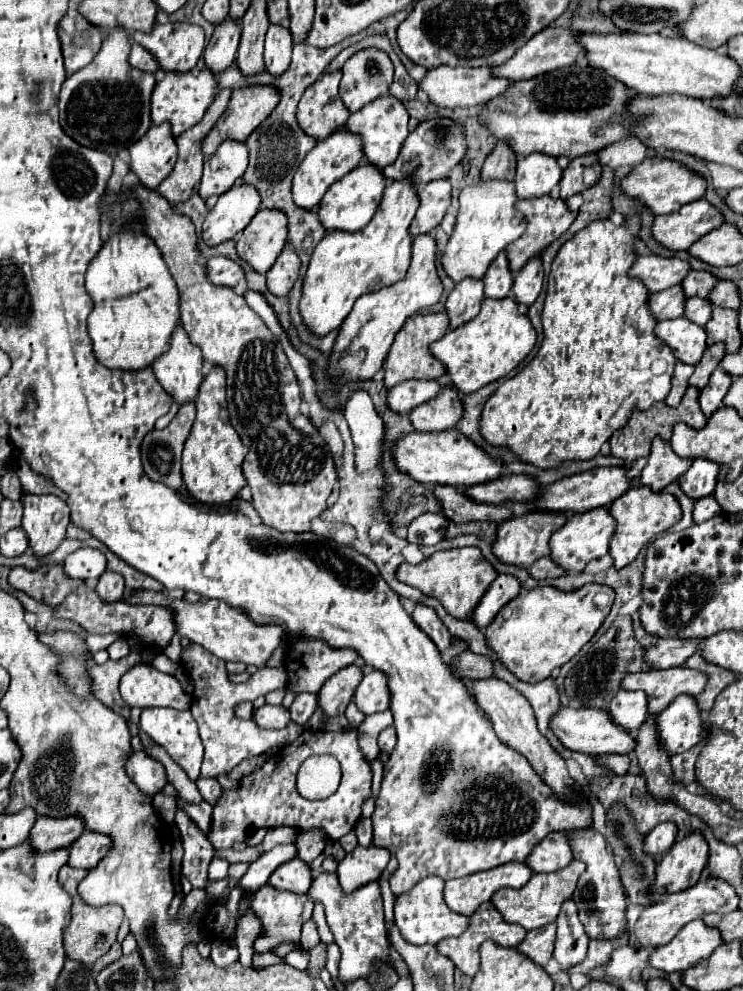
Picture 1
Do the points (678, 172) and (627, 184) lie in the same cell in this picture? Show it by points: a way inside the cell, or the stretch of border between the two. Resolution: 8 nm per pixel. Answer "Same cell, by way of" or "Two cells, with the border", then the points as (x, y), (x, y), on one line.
Same cell, by way of (644, 187)

